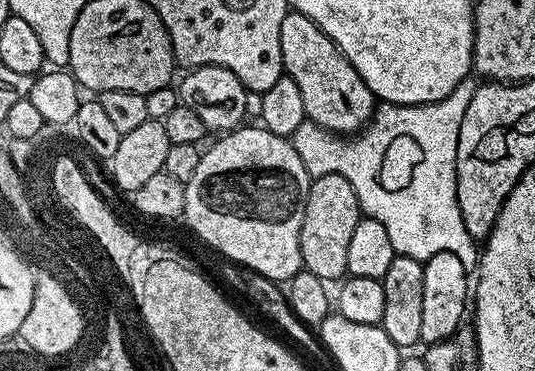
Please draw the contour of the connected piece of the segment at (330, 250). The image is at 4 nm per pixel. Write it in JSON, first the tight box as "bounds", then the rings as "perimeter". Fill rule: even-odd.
{"bounds":[300,175,360,285],"perimeter":[[[331,175],[317,176],[309,184],[305,196],[304,221],[300,229],[302,265],[305,270],[316,273],[322,283],[333,285],[346,275],[344,249],[348,249],[348,233],[352,233],[352,225],[360,216],[348,185]]]}

